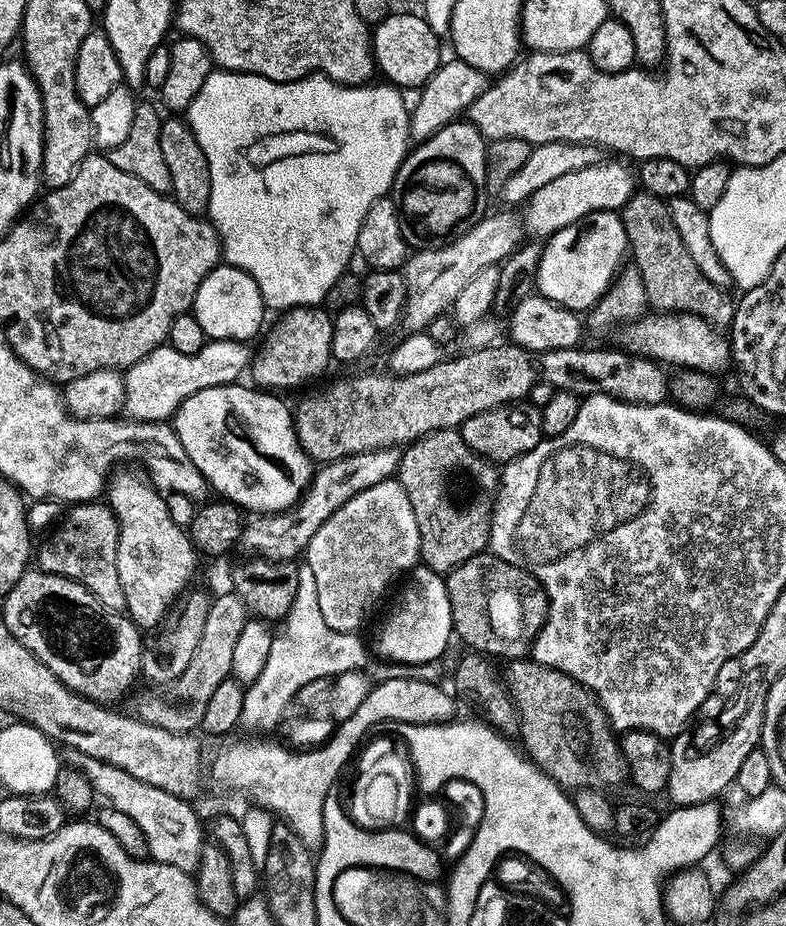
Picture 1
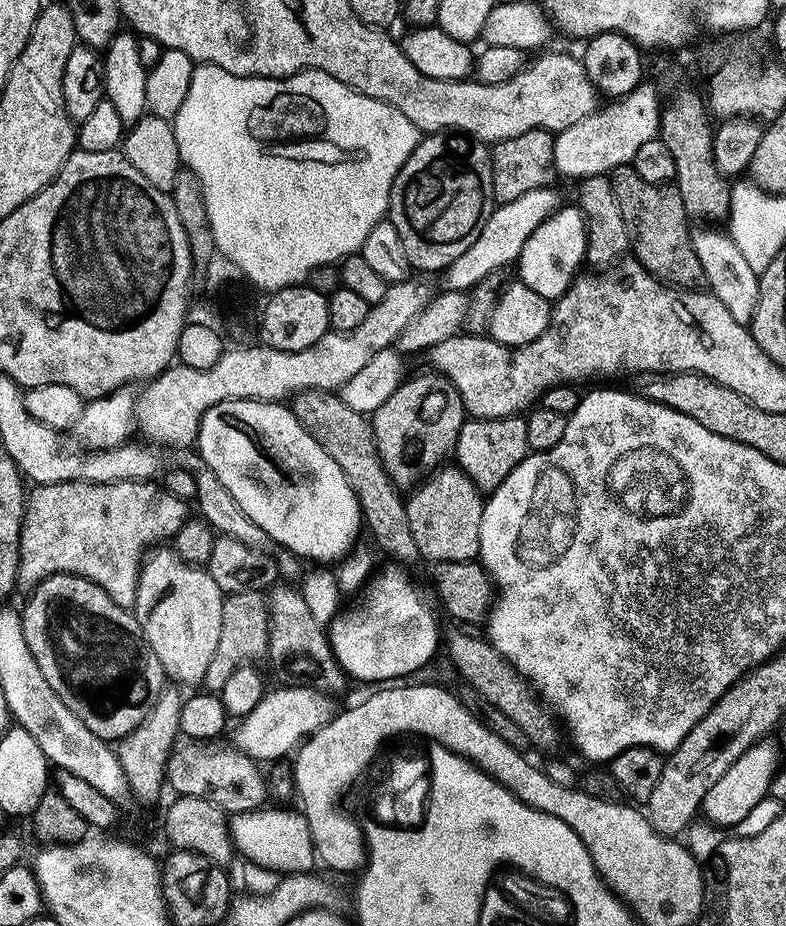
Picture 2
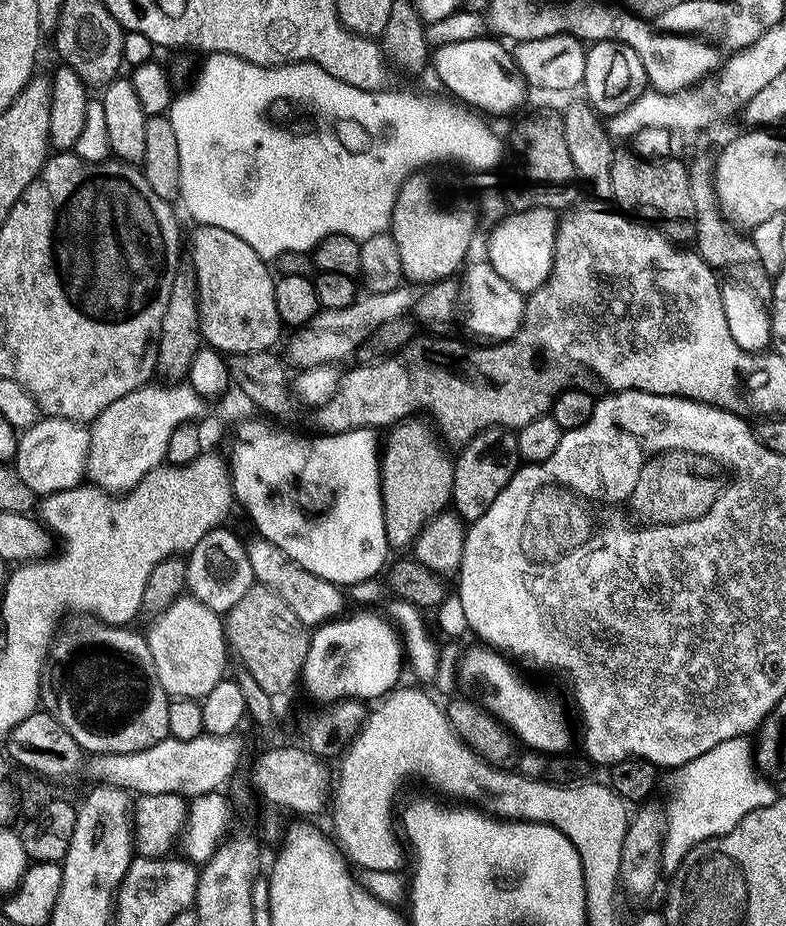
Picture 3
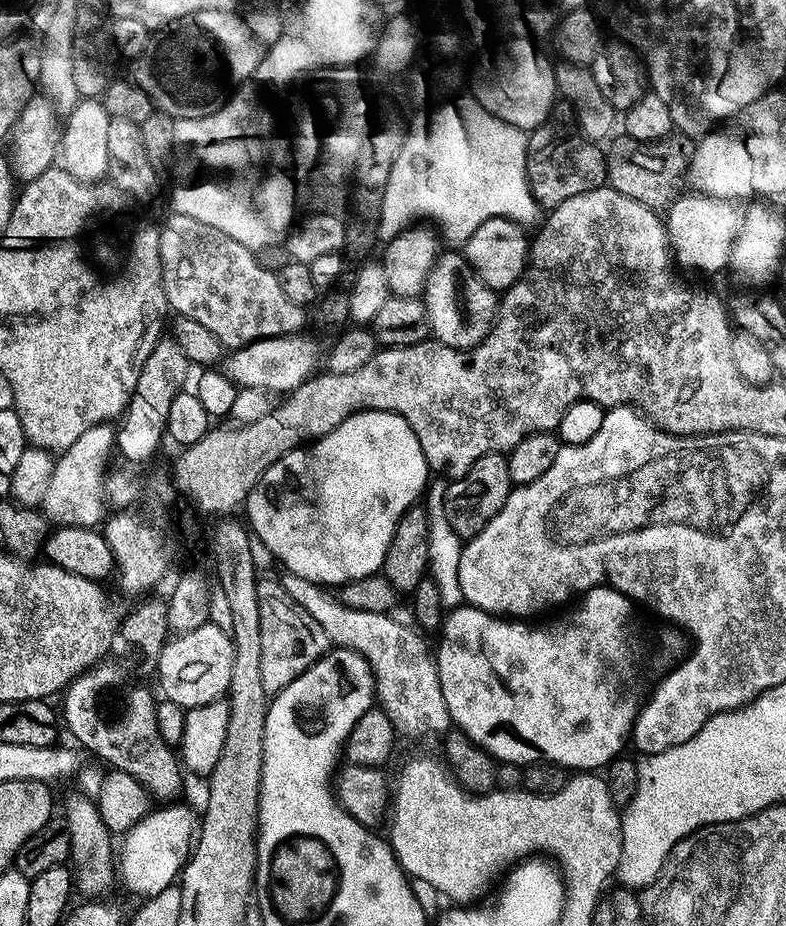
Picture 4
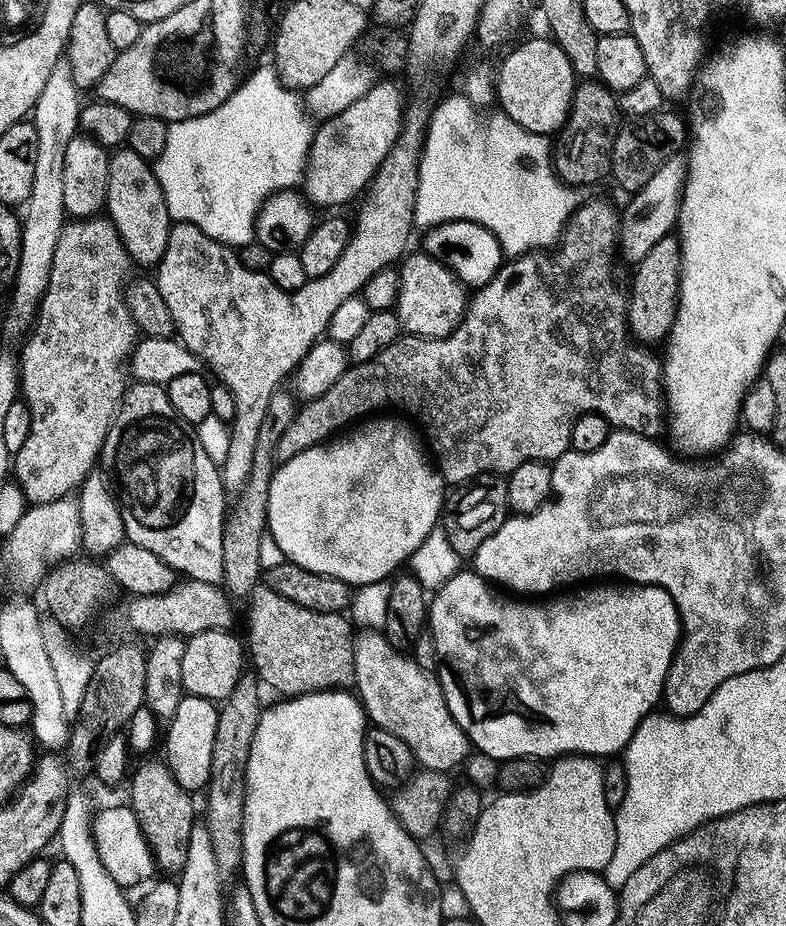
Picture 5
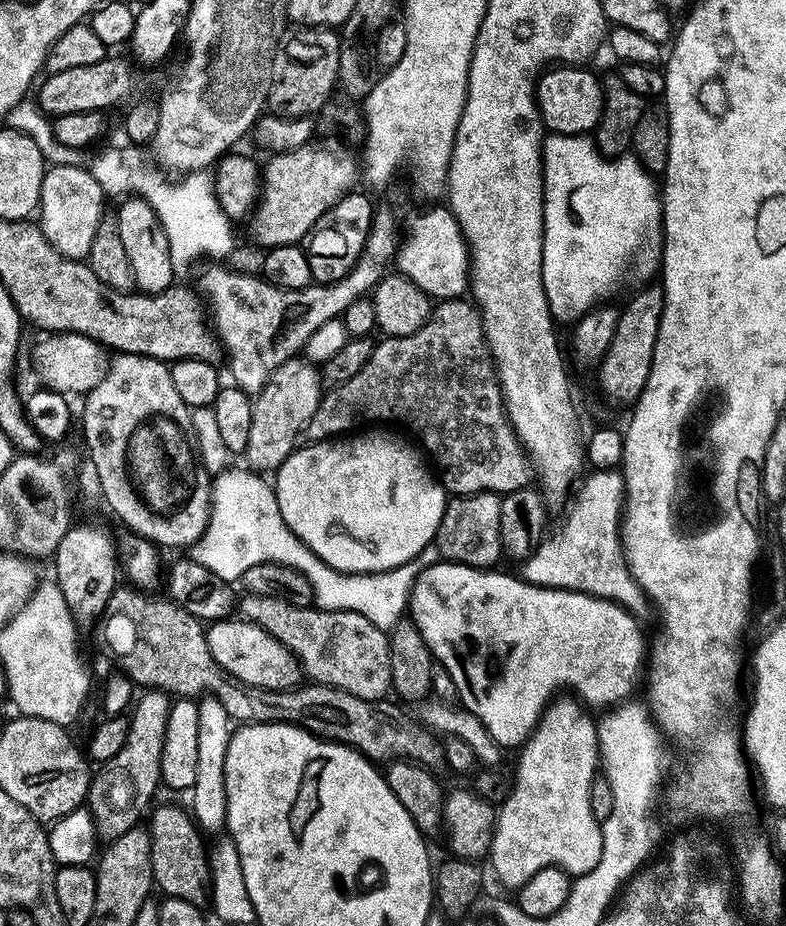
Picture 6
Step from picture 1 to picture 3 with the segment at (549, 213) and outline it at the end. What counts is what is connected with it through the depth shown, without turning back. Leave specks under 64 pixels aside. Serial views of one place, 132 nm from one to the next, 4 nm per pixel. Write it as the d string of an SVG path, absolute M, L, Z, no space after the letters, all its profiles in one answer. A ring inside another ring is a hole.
M405 282L399 288L390 290L386 294L368 292L361 295L356 303L346 306L346 310L321 310L308 324L299 325L296 332L288 340L289 365L296 364L297 369L313 368L319 364L336 364L348 355L355 353L365 340L369 340L382 326L382 322L394 322L407 317L415 309L421 289Z

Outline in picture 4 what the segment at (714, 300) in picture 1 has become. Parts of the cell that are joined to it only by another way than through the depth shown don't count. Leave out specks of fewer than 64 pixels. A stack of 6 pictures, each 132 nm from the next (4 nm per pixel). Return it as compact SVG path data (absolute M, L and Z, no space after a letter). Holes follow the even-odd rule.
M623 134L617 135L608 146L606 163L607 183L610 187L618 190L618 194L626 194L626 198L634 198L653 210L667 209L670 204L669 198L677 195L676 187L685 179L690 159L689 149L684 149L676 138L655 140L653 144L647 144Z

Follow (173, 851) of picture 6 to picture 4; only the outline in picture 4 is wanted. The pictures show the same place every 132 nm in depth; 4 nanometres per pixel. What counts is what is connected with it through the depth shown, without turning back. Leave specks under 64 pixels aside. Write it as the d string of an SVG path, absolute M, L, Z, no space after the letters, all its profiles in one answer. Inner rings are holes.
M108 663L92 665L68 685L63 693L63 723L64 720L68 723L75 743L85 753L93 752L100 760L112 760L111 767L132 775L153 801L175 801L184 784L180 777L182 764L177 753L158 734L157 697L152 697L146 685L135 684L118 665Z

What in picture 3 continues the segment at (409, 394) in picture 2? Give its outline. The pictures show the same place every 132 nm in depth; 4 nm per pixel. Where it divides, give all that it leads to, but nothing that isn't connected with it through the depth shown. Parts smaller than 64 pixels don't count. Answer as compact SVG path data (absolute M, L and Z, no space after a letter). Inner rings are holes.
M409 418L392 425L387 429L382 440L380 454L380 493L382 494L382 514L386 526L386 538L389 549L411 549L418 534L440 512L445 511L452 503L454 490L454 456L448 453L445 441L438 435L437 429L427 419Z

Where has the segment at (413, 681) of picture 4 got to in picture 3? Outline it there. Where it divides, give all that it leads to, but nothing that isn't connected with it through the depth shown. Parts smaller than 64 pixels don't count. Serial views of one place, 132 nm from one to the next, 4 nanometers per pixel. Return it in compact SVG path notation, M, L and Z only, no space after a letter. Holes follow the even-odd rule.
M263 538L255 539L249 539L246 547L250 558L250 570L254 570L256 583L278 594L278 598L282 598L282 602L286 602L286 606L294 610L294 614L305 626L326 624L337 619L345 611L346 596L337 585L326 578L318 578L318 574L310 574L310 570L295 564L286 553L278 550L278 546L274 546L274 542Z

